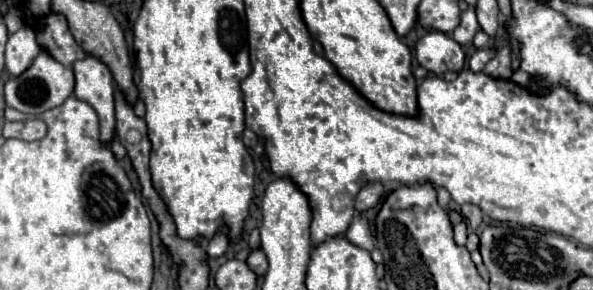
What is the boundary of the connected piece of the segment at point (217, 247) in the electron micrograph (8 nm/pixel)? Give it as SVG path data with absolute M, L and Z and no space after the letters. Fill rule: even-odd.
M222 230L220 234L216 234L212 240L206 242L204 250L208 254L208 258L220 258L228 248L228 238L226 238L226 230Z

